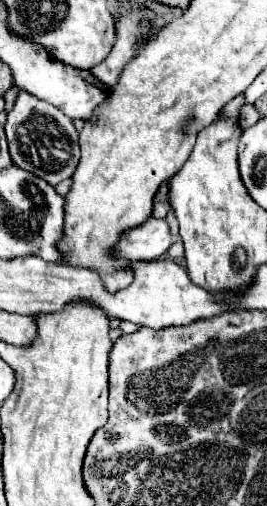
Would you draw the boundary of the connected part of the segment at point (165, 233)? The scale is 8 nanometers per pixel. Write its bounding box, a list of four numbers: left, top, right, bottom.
[118,219,172,261]

